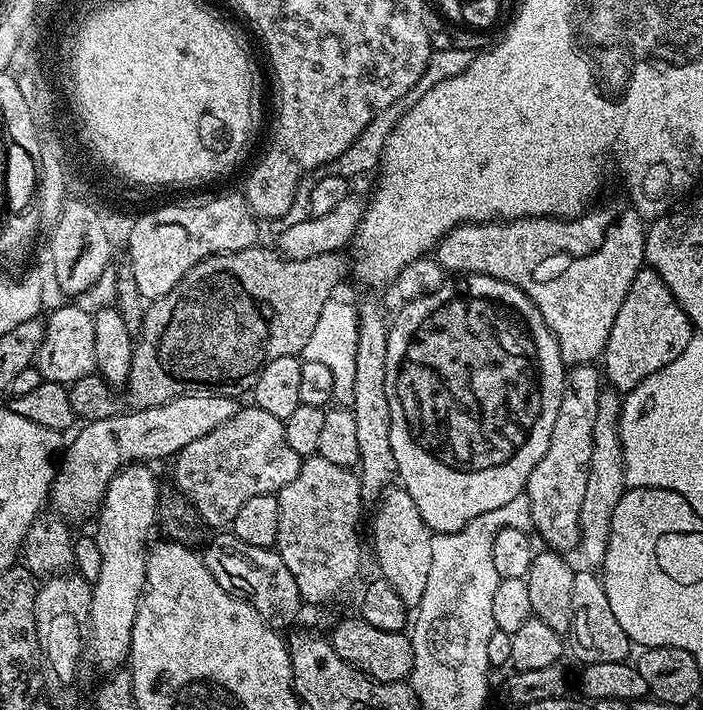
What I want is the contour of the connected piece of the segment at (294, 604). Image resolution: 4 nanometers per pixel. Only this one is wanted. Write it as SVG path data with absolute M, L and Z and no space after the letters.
M224 530L208 544L208 549L203 549L204 565L214 574L218 586L226 590L238 600L244 600L258 614L262 614L264 621L274 629L288 630L300 616L302 601L298 594L298 585L294 582L294 574L286 570L286 562L282 562L279 552L263 548L262 546L249 546L231 531Z

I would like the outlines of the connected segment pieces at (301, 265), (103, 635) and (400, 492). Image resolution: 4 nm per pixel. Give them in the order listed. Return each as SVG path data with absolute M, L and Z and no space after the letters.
M260 247L208 256L194 265L174 290L151 301L132 349L132 369L126 388L133 392L133 405L158 407L185 393L235 397L247 388L249 391L250 381L274 358L299 357L304 352L322 306L333 299L332 291L339 286L340 279L347 272L349 275L349 261L344 261L343 251L296 261L272 248L271 252Z
M133 462L125 464L120 471L114 474L110 486L104 492L104 502L100 506L100 511L95 517L96 545L98 554L102 554L102 570L98 570L98 578L92 584L92 603L88 605L86 619L92 623L92 640L90 636L90 652L92 656L107 670L116 670L120 664L129 659L132 650L132 627L134 618L138 614L140 599L144 593L144 583L146 582L146 562L148 561L148 531L158 520L158 509L162 504L160 488L156 485L156 476L151 472L149 465L144 462Z
M393 486L375 505L376 517L372 520L372 548L376 551L379 575L394 586L398 598L405 606L419 605L422 594L426 594L426 578L430 578L430 542L433 531L426 526L414 498L403 486Z

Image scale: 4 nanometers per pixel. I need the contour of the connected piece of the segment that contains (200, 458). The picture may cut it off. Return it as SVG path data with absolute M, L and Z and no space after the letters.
M244 406L229 421L176 453L176 484L181 488L177 489L196 507L207 527L209 524L216 528L212 530L220 530L231 525L246 498L279 493L298 478L302 457L290 450L284 423L266 410Z

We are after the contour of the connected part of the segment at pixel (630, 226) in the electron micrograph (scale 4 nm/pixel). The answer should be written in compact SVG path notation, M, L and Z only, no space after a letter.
M631 203L604 204L600 209L589 210L582 216L571 218L557 218L555 216L523 216L520 220L502 220L499 222L485 222L483 224L460 224L454 230L450 230L442 237L434 249L434 259L443 266L448 274L471 274L473 276L489 276L498 278L502 282L510 282L510 286L518 286L538 306L542 318L546 318L546 326L554 334L554 338L560 347L560 353L565 365L575 366L577 364L590 364L599 361L604 354L604 347L608 344L610 330L614 326L614 318L618 318L618 310L622 310L622 302L626 302L626 294L630 294L630 286L634 278L645 267L644 238L646 235L646 224Z

